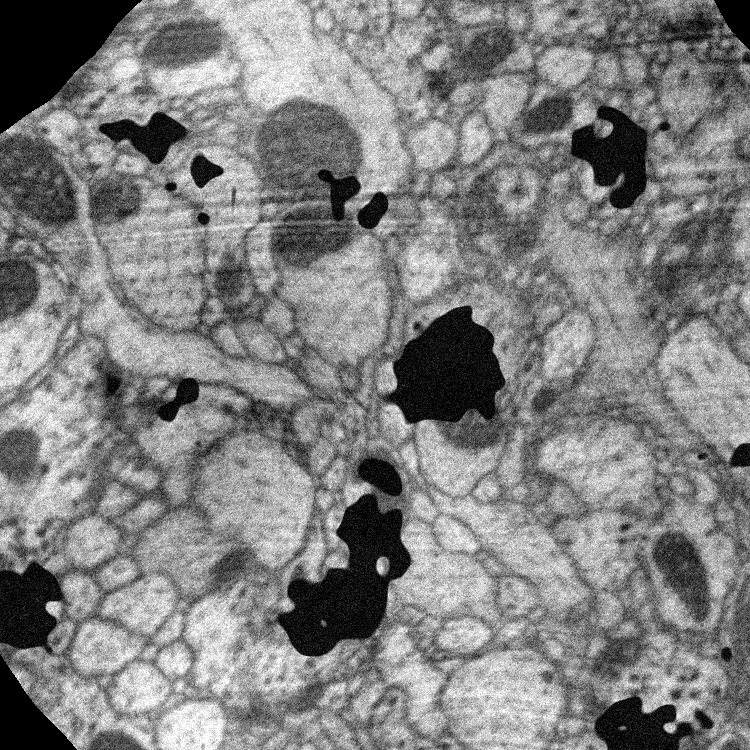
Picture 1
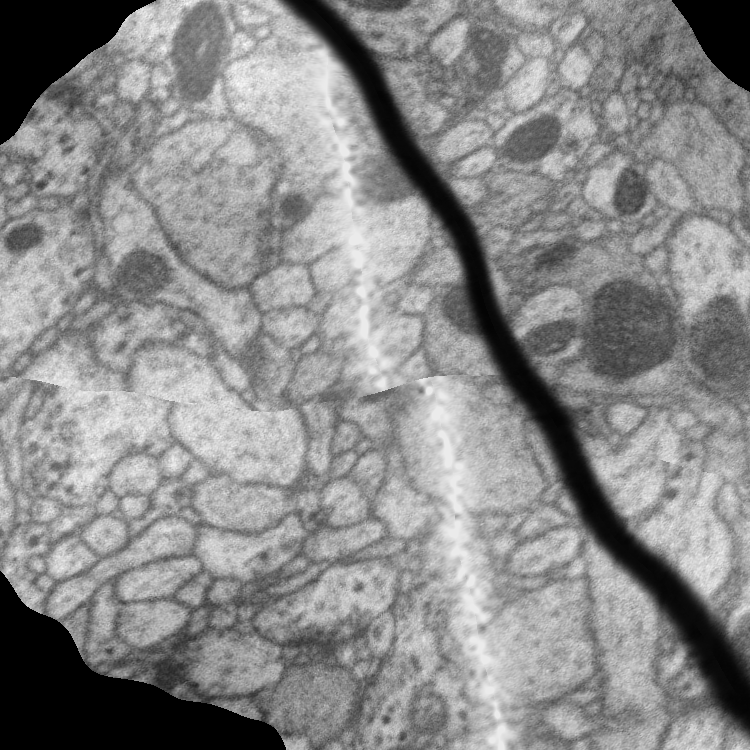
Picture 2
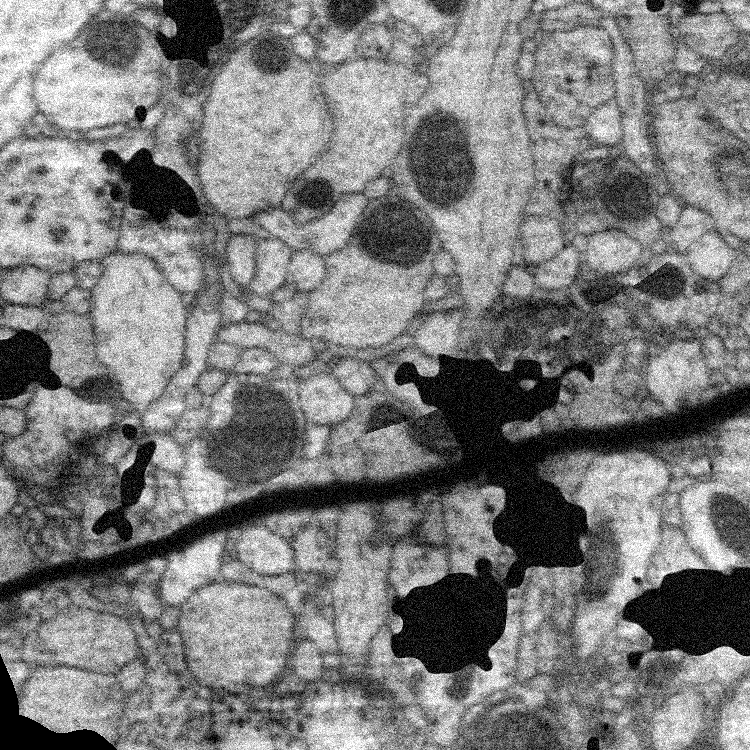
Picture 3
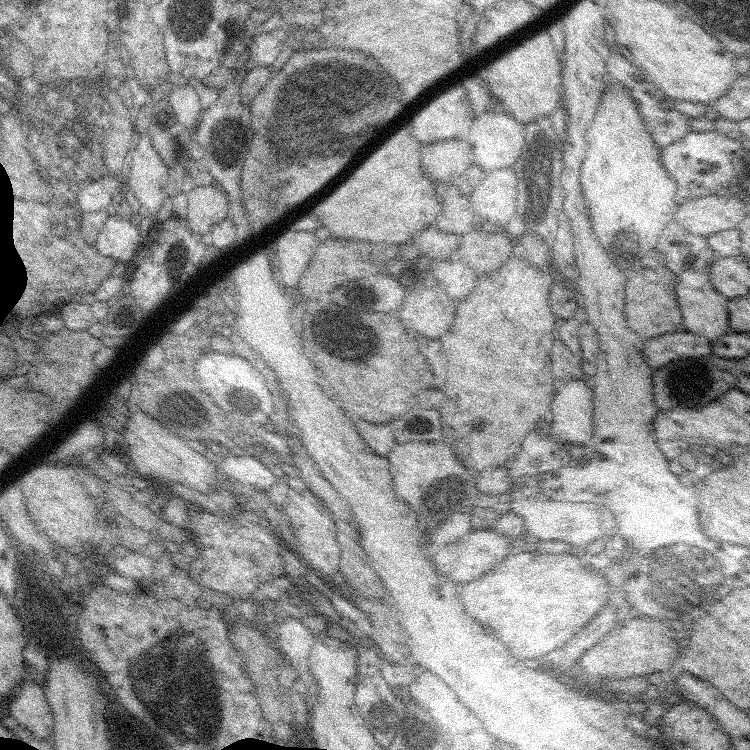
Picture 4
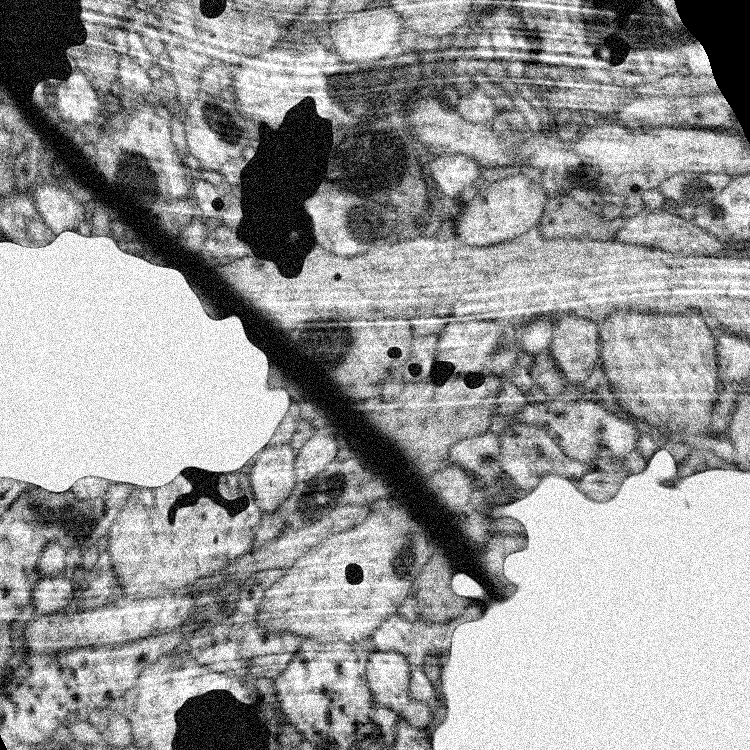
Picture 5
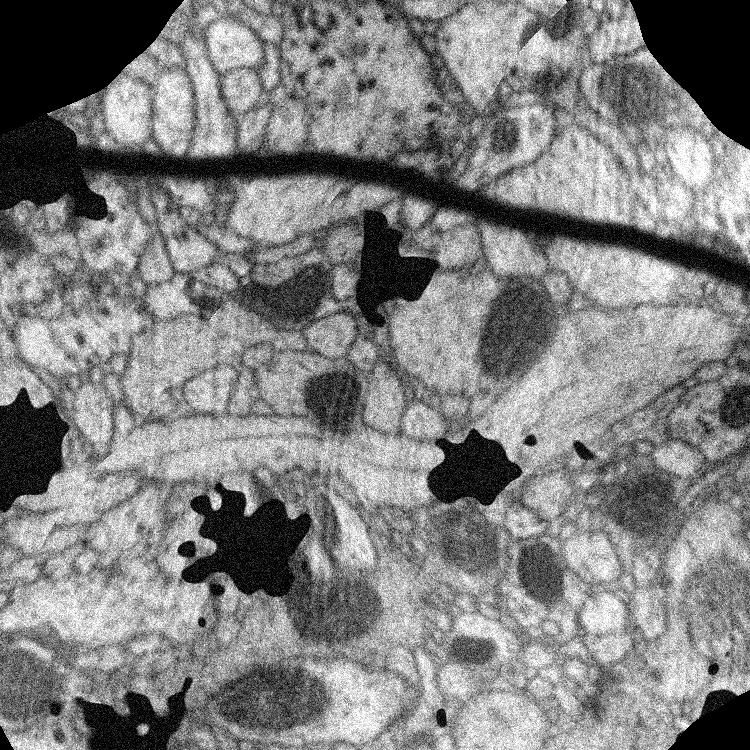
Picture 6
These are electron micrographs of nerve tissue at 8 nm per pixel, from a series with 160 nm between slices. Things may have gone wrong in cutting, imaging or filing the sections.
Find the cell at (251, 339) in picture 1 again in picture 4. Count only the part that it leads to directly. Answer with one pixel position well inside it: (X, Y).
(495, 141)

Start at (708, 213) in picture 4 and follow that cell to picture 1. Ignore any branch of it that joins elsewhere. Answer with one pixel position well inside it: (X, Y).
(92, 541)

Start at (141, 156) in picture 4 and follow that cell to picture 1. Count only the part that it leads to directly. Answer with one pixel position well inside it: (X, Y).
(502, 100)

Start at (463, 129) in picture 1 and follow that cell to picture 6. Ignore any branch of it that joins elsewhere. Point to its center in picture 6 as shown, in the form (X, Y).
(521, 524)

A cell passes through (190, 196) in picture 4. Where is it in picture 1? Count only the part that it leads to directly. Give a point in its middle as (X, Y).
(433, 143)

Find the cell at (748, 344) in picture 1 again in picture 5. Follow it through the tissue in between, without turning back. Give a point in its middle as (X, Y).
(434, 0)

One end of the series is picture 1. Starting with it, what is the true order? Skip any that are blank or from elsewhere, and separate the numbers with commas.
1, 3, 6, 2, 5, 4

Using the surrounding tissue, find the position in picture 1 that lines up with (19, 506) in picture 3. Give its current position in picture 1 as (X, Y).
(227, 721)

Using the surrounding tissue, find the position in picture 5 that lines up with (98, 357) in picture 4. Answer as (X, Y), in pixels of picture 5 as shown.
(199, 63)

